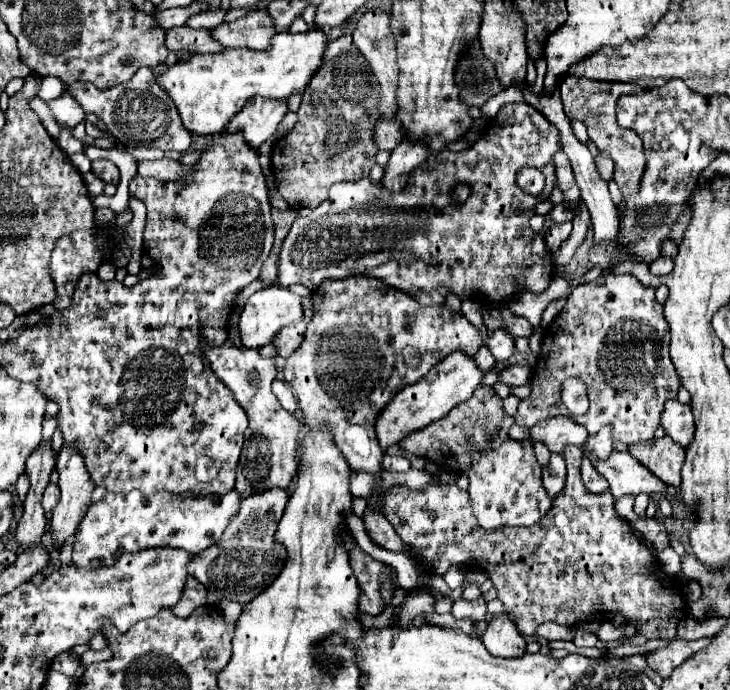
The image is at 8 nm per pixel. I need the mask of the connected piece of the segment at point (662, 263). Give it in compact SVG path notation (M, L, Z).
M667 256L667 258L659 258L659 260L655 260L655 262L649 266L649 270L651 270L653 274L667 276L667 274L673 272L673 266L675 266L675 260Z

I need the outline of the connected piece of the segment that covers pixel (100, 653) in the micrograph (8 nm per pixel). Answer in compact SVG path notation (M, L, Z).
M105 648L105 650L87 650L83 656L81 656L81 664L89 666L91 662L103 662L103 660L109 660L111 658L111 650Z

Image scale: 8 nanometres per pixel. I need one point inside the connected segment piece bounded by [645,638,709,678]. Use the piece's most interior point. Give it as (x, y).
(663, 661)

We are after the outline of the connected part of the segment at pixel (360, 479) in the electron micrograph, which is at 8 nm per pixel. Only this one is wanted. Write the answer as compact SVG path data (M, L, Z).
M351 472L353 496L367 498L367 492L371 492L371 484L375 484L375 476L367 476L367 472Z

